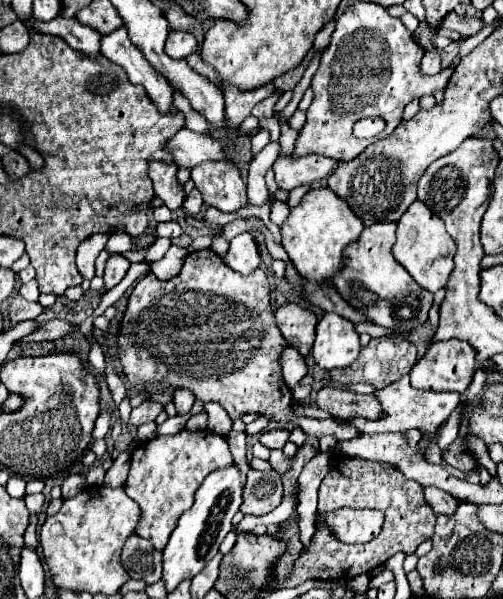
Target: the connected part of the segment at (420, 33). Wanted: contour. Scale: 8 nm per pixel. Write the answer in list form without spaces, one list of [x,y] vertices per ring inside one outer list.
[[[422,21],[422,23],[418,25],[416,33],[414,33],[414,41],[416,41],[424,51],[436,51],[436,47],[434,47],[434,43],[432,43],[434,33],[436,33],[436,29],[430,27],[430,23]]]

